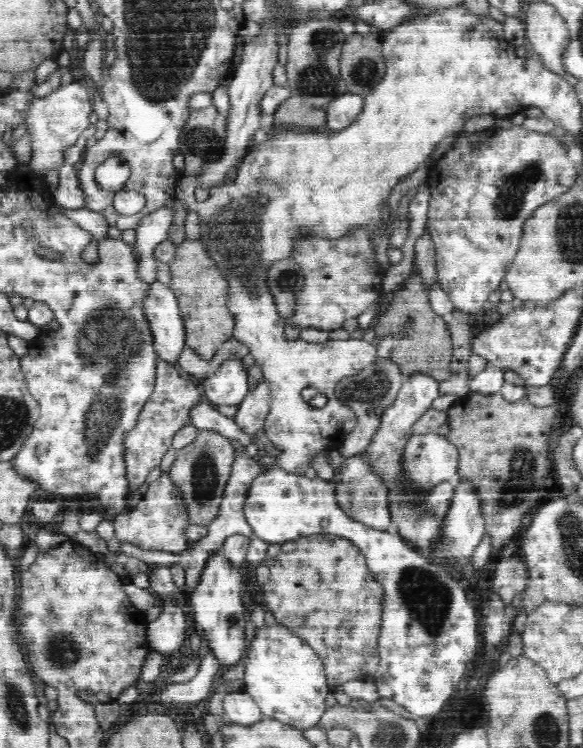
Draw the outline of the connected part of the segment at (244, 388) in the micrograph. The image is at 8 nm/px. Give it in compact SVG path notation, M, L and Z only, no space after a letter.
M229 353L224 360L220 360L214 374L211 374L203 381L205 395L208 402L212 405L239 405L246 392L248 392L248 371L242 363L242 356L235 356L235 353Z

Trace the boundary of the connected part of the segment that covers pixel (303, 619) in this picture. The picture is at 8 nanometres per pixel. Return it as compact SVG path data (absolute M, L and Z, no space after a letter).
M310 534L281 543L279 554L264 564L271 570L271 577L261 591L266 608L273 612L277 621L290 625L320 654L330 686L333 688L349 680L372 678L379 664L377 639L382 586L368 570L361 550L351 540L335 534Z

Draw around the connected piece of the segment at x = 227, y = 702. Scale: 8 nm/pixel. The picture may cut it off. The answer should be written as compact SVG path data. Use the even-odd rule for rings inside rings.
M239 690L224 698L225 719L229 724L251 725L260 722L264 716L256 702L244 692Z

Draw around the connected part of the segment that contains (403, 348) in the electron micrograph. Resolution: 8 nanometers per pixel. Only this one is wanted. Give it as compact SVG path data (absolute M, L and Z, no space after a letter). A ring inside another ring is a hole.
M421 274L408 277L392 296L392 302L383 306L374 326L377 338L393 336L394 345L386 356L388 362L400 369L402 378L424 375L438 381L451 378L452 338L444 318L430 307L428 289Z

